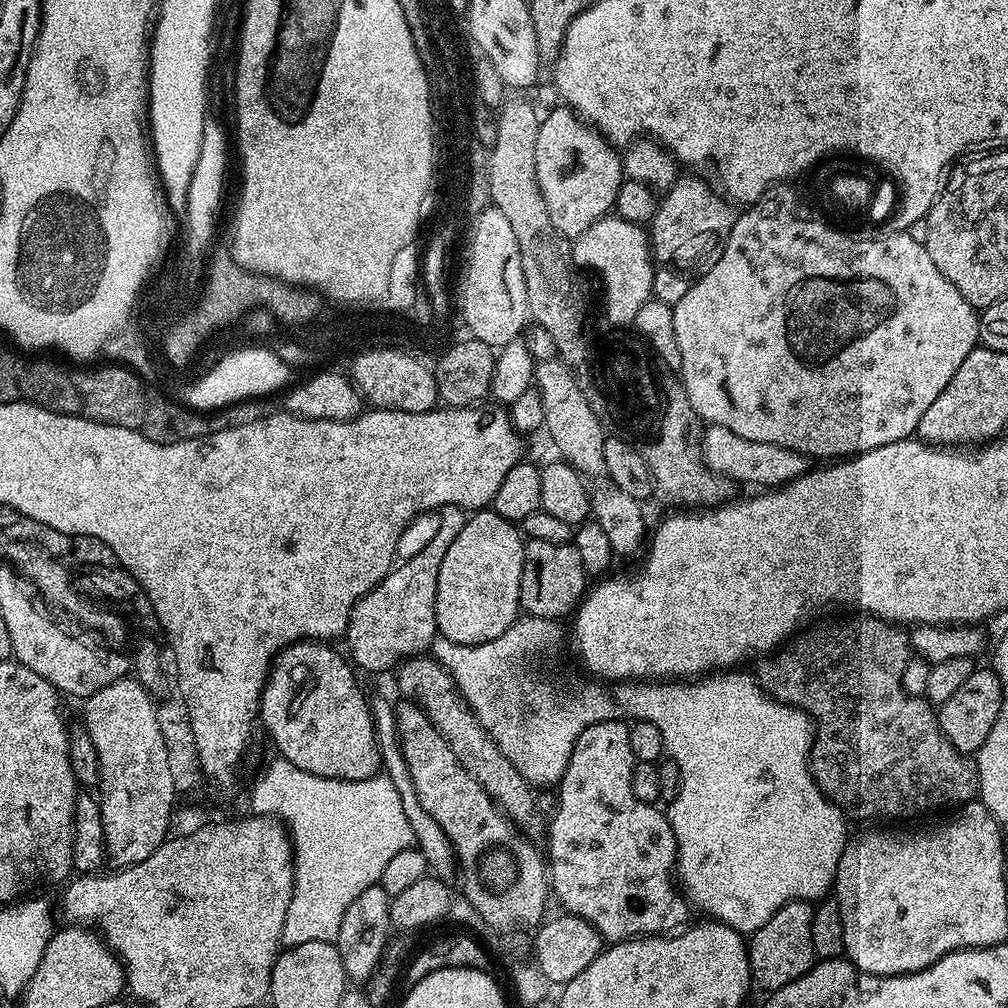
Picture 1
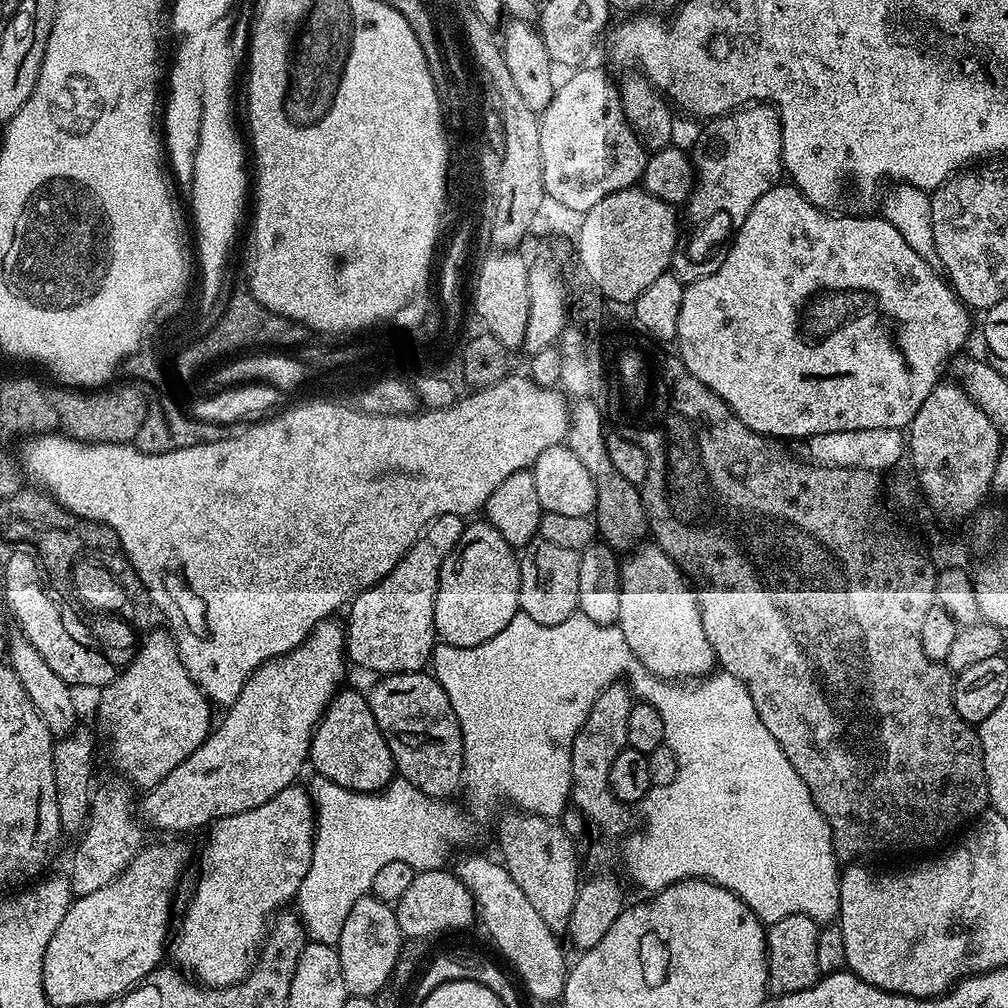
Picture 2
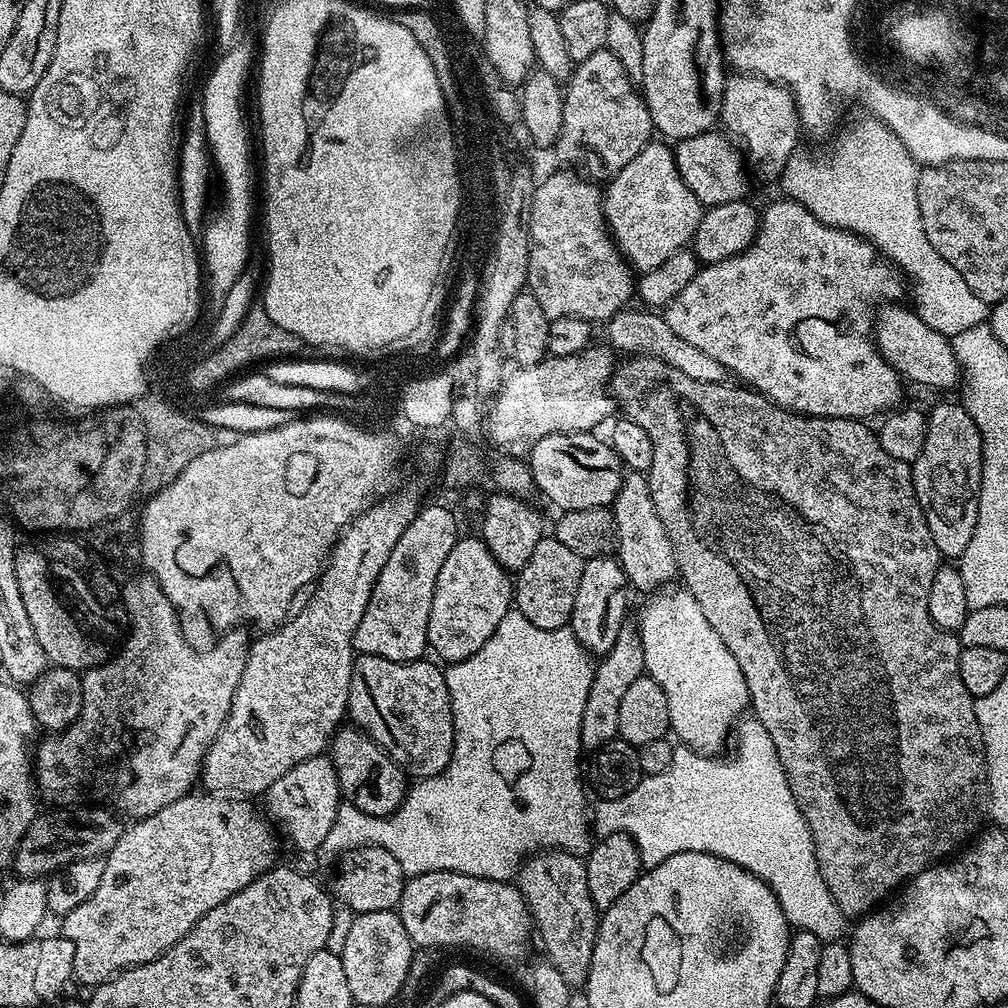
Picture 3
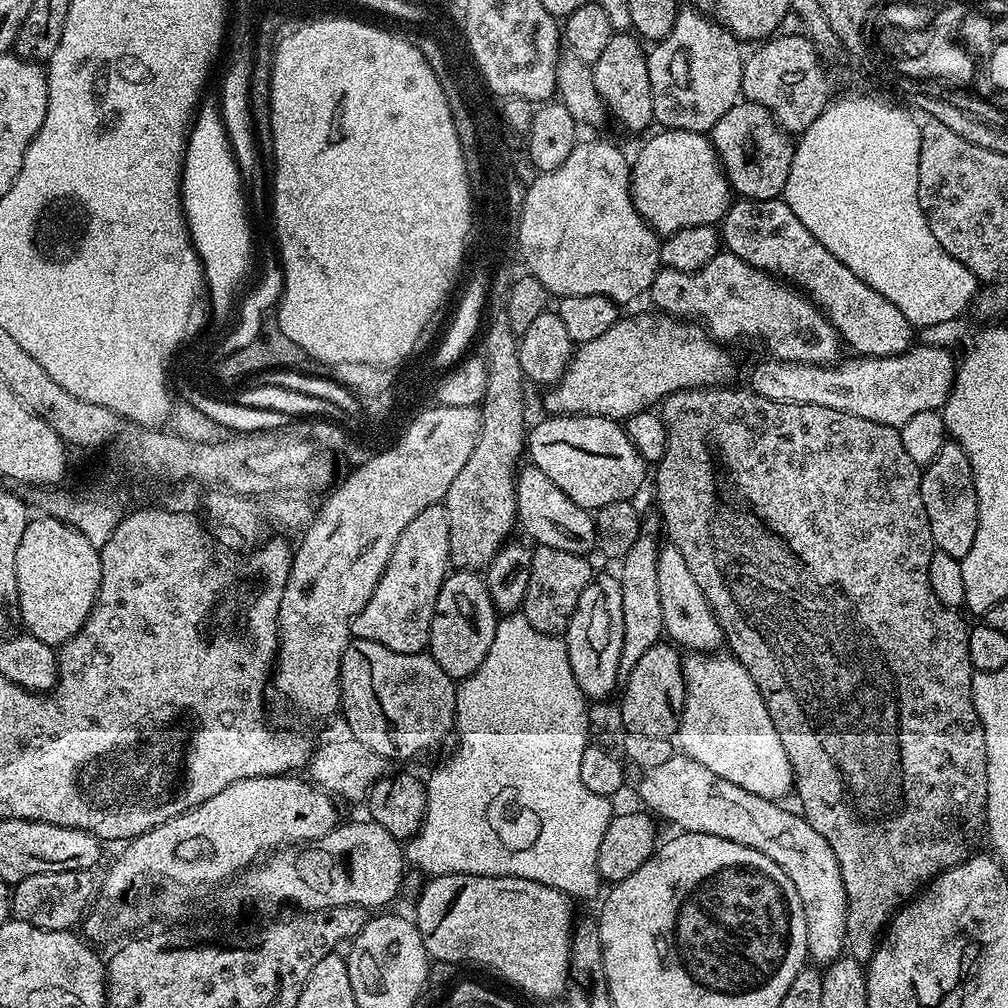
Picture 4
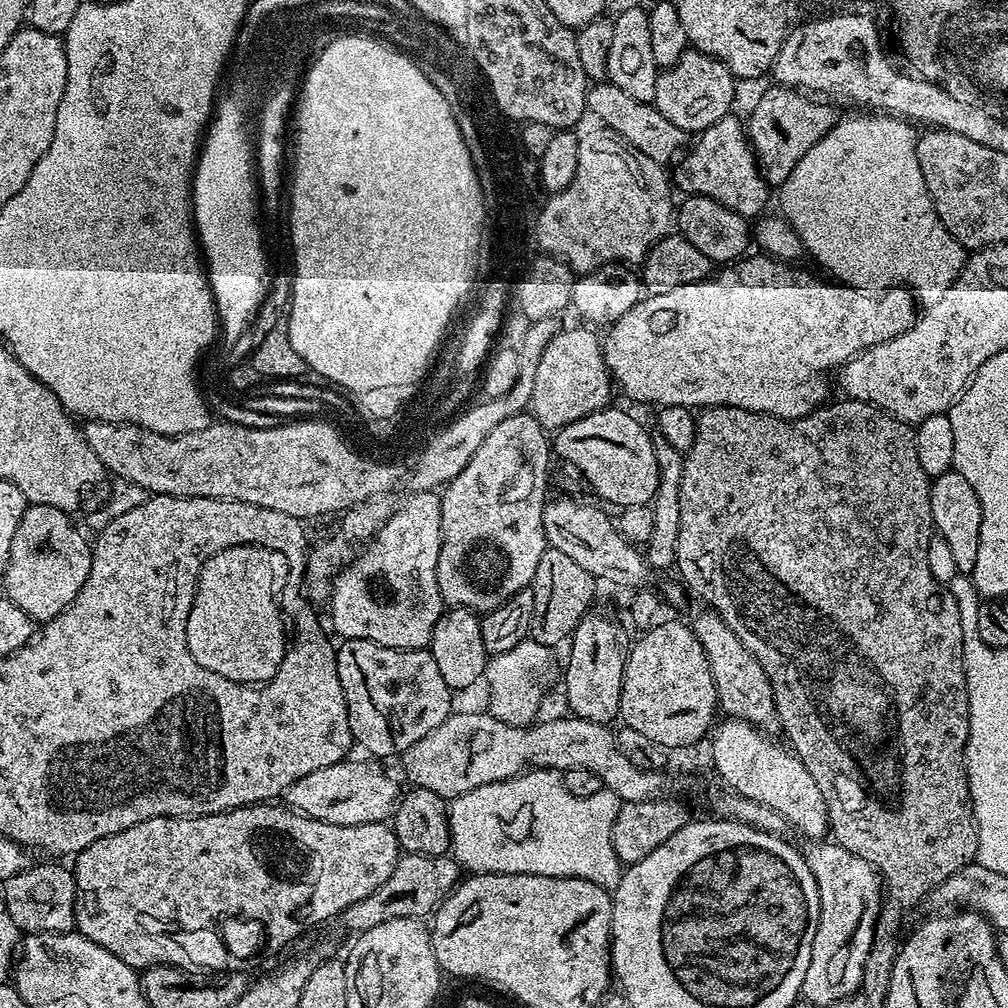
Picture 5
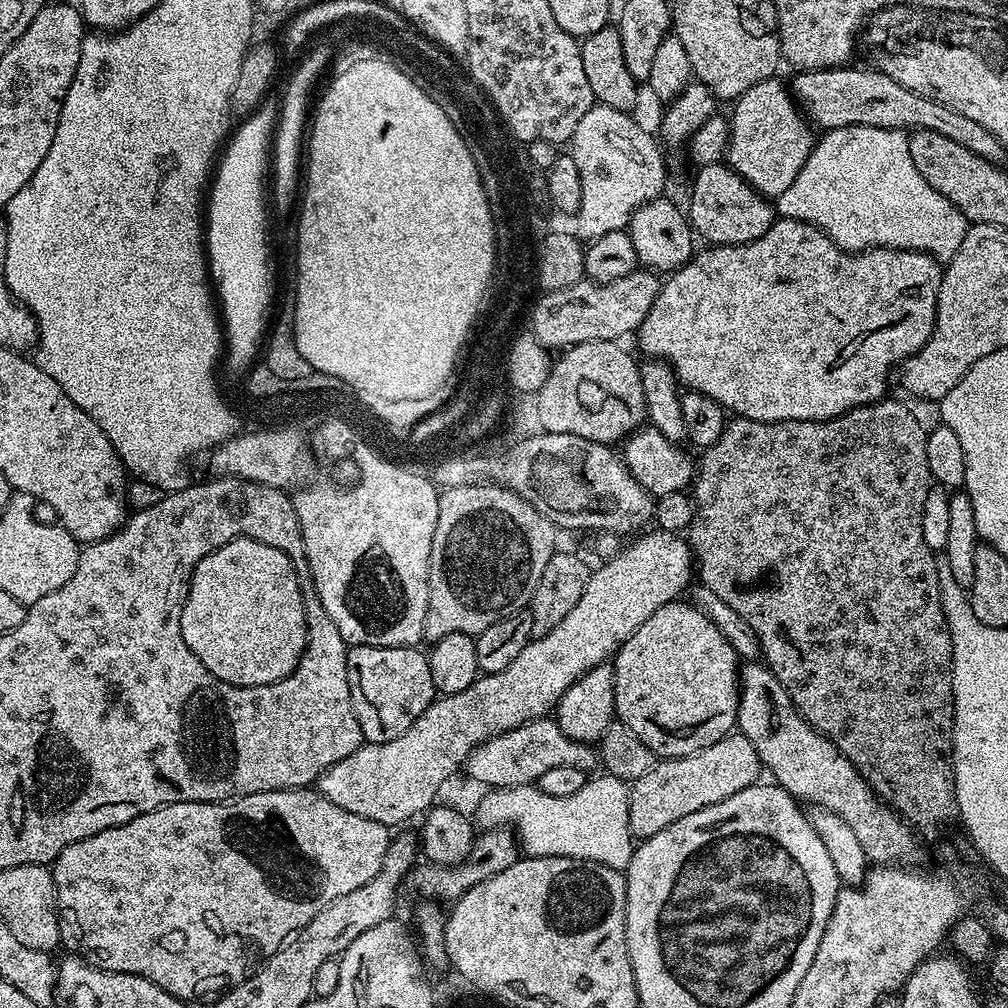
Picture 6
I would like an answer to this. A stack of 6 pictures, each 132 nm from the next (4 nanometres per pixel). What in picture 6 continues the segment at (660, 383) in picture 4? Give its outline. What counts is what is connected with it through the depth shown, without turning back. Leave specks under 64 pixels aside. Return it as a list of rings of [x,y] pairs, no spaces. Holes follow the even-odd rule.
[[[783,218],[773,219],[770,230],[766,230],[766,234],[754,242],[718,244],[705,249],[705,252],[697,251],[687,264],[677,268],[661,283],[660,292],[638,331],[640,348],[645,352],[645,357],[659,357],[667,362],[685,389],[706,394],[737,417],[758,422],[834,420],[854,408],[871,406],[885,399],[887,392],[884,391],[888,388],[888,375],[892,367],[894,372],[897,366],[903,365],[914,353],[922,350],[934,330],[942,264],[927,252],[903,252],[901,248],[869,248],[866,252],[848,252],[836,245],[822,229],[801,220]]]

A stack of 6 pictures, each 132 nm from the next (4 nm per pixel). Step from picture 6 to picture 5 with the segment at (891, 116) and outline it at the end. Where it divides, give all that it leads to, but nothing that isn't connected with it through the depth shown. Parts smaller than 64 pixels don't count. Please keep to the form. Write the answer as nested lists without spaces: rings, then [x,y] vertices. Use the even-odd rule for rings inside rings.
[[[771,86],[760,96],[760,101],[752,108],[748,120],[746,116],[746,131],[748,133],[753,151],[756,153],[758,163],[762,169],[762,175],[769,185],[779,186],[790,178],[790,170],[798,166],[802,154],[810,150],[823,136],[825,136],[838,122],[838,115],[828,104],[819,104],[819,99],[805,94],[803,91],[787,86]]]

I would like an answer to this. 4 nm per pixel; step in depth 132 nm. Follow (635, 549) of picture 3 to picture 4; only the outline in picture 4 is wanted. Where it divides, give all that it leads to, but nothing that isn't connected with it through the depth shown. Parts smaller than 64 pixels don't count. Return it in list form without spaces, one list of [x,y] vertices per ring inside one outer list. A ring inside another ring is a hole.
[[[671,542],[665,543],[658,554],[658,599],[662,602],[662,622],[667,639],[675,642],[681,649],[688,648],[684,650],[692,654],[712,654],[719,649],[716,648],[719,644],[725,643],[724,631],[708,605],[706,594],[702,594],[698,582],[694,582],[694,574],[690,574],[690,566],[686,566],[686,558],[682,558],[682,550],[675,548]]]

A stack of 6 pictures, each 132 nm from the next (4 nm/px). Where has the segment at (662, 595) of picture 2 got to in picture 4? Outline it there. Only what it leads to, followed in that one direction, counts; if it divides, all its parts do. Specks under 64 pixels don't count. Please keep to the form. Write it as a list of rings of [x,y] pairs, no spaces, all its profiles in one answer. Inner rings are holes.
[[[688,654],[683,657],[685,693],[678,729],[679,751],[694,758],[694,762],[702,762],[706,770],[714,770],[718,778],[726,778],[726,782],[734,782],[734,786],[750,790],[750,794],[758,794],[773,802],[783,801],[783,796],[790,792],[794,781],[790,758],[786,758],[782,738],[778,738],[778,730],[774,730],[770,710],[766,710],[766,702],[748,671],[731,655],[720,655]]]

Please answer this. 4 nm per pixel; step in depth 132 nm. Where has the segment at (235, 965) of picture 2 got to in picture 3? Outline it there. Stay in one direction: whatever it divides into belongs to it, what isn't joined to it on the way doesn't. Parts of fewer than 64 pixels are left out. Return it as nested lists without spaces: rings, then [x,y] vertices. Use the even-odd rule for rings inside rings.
[[[327,755],[311,756],[306,762],[286,770],[286,774],[282,774],[282,778],[268,788],[266,799],[267,815],[281,833],[284,831],[292,839],[293,846],[300,852],[319,853],[342,803],[336,768]]]

